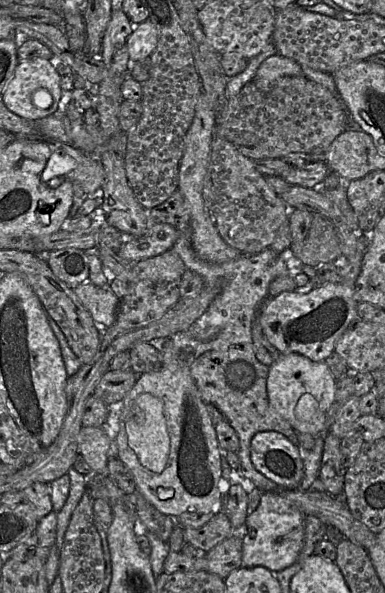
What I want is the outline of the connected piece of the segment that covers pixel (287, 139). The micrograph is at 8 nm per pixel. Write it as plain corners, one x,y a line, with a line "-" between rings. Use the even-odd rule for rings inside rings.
283,76
278,79
269,80
259,80
253,78
251,81
246,83
240,92
233,98
227,100
227,103
222,110
222,112
216,117
215,133
219,136
225,138
231,142
237,150
245,155
246,157
256,160
256,159
266,159
266,158
279,158
282,159
290,153
305,153
305,154
317,154
326,153
332,142
345,130
348,129
349,115
342,101
333,95
328,89
322,85
309,80
306,76

